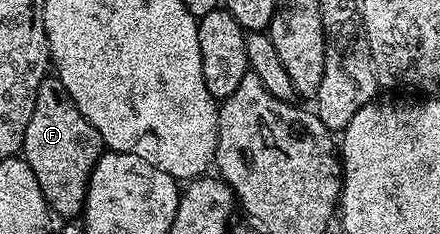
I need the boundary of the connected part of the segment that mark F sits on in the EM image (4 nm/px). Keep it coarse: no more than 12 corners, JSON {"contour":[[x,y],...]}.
{"contour":[[48,74],[20,155],[55,217],[81,217],[102,135]]}

